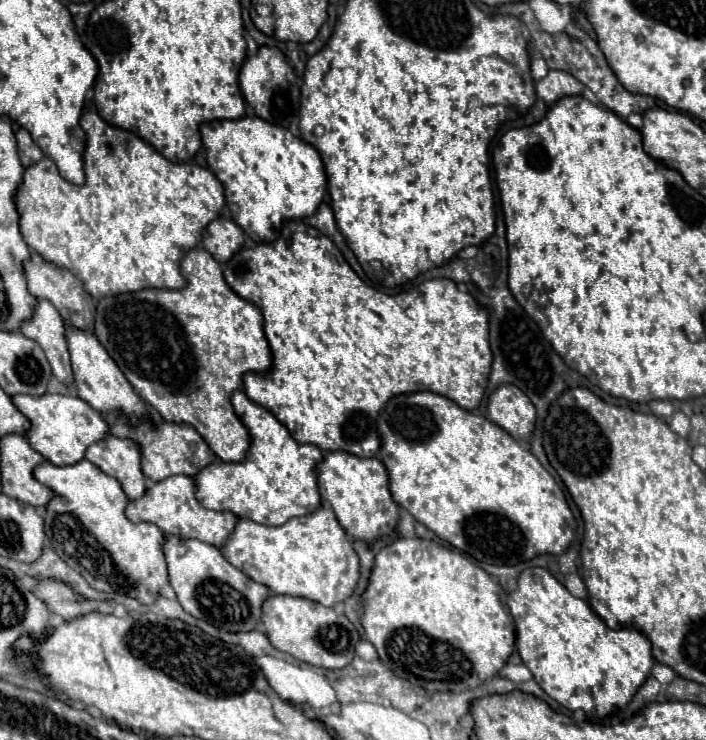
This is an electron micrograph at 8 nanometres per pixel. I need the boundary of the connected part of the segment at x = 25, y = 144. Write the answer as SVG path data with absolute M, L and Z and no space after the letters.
M18 129L16 139L18 139L18 153L20 153L20 161L22 161L22 165L24 165L24 167L30 167L30 165L38 163L38 161L44 157L42 149L32 141L32 137L30 137L30 133L28 133L26 129Z

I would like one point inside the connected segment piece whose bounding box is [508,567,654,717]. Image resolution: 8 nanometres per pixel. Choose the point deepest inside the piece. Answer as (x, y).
(574, 657)

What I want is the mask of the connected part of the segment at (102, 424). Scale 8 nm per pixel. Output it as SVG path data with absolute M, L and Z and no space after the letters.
M16 395L12 397L14 405L30 419L30 431L26 433L30 445L42 453L52 465L64 467L74 465L84 459L84 453L90 445L110 437L110 425L100 413L96 413L86 401L76 395Z

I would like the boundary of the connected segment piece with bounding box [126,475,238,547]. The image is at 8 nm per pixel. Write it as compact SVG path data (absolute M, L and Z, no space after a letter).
M188 475L168 477L160 483L150 485L140 501L130 501L130 505L126 507L126 517L132 523L154 523L166 535L176 535L182 539L198 539L214 547L222 547L226 543L238 521L238 517L232 513L204 509L196 499L196 483Z

